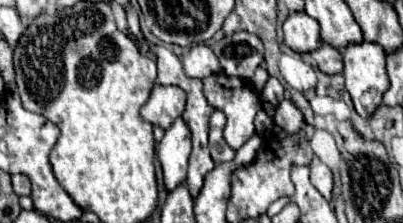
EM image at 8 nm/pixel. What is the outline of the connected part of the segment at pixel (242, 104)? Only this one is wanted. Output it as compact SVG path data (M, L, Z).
M222 73L210 75L204 79L204 95L208 99L208 103L212 105L212 109L218 109L226 115L226 127L224 127L224 139L226 143L236 151L240 149L252 135L254 135L254 117L256 113L262 109L260 97L252 91L252 87L238 79L238 77L228 77Z

